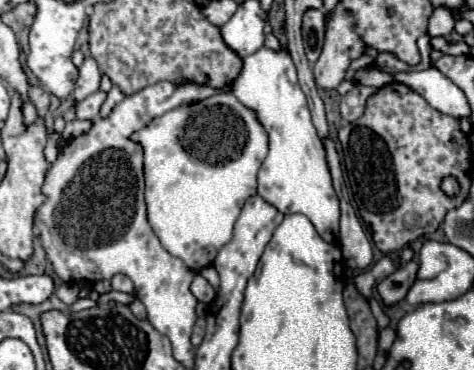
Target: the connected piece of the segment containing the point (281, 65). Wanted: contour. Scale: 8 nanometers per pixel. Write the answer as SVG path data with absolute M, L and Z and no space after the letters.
M261 48L243 58L243 70L233 82L233 94L241 104L257 112L259 122L269 134L269 154L259 170L257 194L283 214L305 214L323 240L335 244L339 238L339 200L331 186L325 148L313 128L307 99L287 48Z

